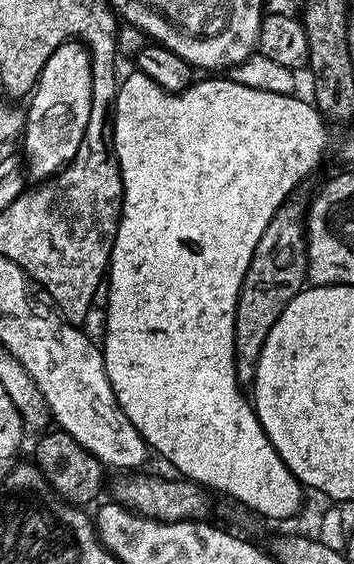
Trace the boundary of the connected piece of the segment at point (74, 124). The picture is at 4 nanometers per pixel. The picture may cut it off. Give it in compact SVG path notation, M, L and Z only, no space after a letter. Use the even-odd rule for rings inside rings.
M66 41L48 55L48 63L44 63L29 101L30 106L24 109L26 128L20 134L20 142L26 148L24 168L27 174L41 183L59 173L76 151L80 151L88 127L88 115L92 111L92 63L81 41Z

